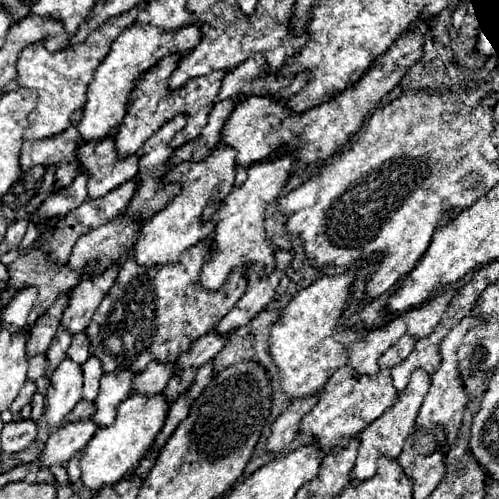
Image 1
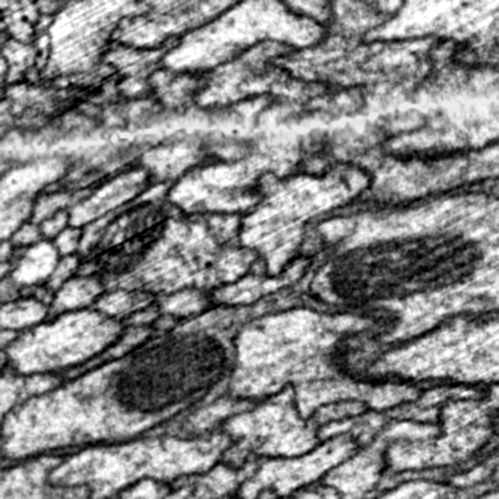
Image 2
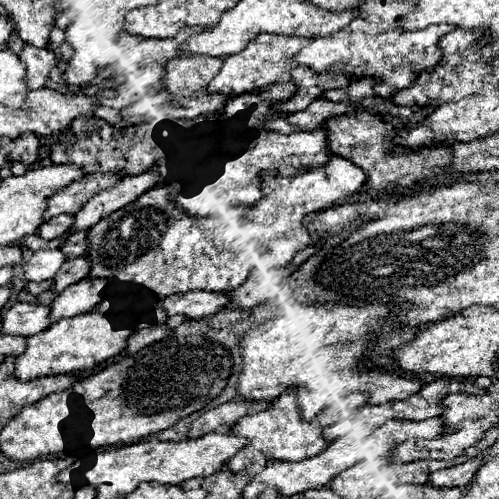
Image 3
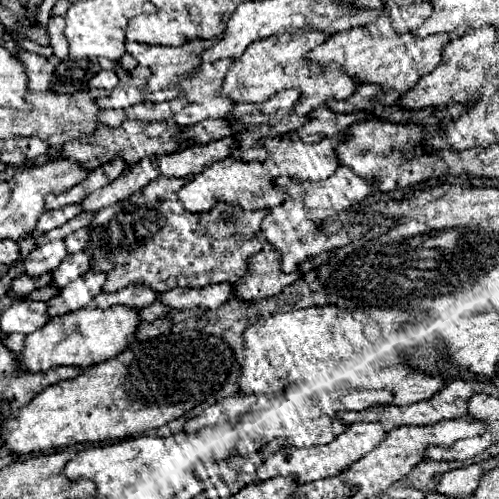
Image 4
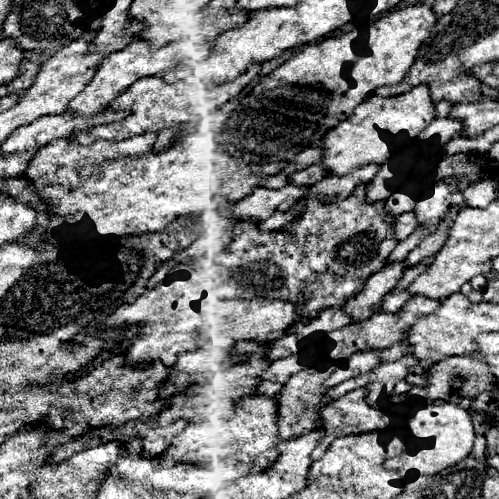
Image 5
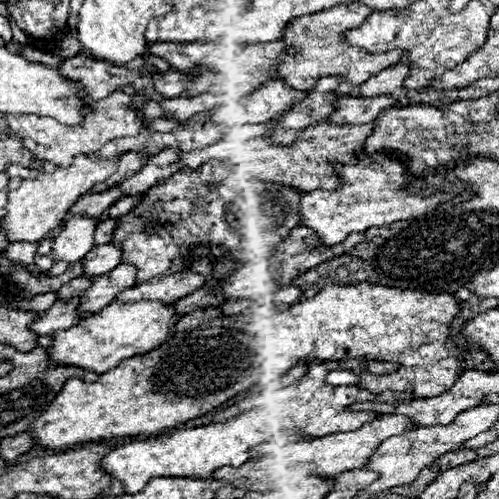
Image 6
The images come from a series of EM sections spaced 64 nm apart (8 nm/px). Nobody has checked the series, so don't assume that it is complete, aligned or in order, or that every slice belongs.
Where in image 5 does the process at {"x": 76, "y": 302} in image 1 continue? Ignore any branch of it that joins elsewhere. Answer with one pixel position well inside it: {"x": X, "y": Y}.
{"x": 360, "y": 306}

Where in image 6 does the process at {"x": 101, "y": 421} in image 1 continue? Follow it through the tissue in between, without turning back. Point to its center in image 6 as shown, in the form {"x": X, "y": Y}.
{"x": 106, "y": 288}

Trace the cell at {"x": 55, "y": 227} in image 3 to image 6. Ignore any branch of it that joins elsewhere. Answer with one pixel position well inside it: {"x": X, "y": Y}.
{"x": 95, "y": 205}

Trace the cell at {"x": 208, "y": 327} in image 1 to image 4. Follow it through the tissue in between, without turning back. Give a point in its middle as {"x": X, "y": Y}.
{"x": 152, "y": 240}

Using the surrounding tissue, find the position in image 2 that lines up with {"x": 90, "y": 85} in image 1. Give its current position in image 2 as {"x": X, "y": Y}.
{"x": 191, "y": 27}

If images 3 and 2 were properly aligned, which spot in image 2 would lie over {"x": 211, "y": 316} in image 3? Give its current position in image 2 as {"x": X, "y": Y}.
{"x": 215, "y": 309}

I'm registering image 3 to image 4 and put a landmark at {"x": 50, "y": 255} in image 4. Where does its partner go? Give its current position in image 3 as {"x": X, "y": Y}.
{"x": 60, "y": 257}

